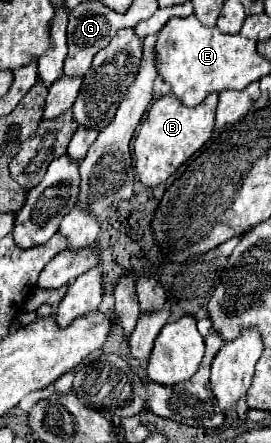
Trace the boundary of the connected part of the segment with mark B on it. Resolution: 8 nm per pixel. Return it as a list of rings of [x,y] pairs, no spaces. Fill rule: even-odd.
[[[217,93],[209,95],[197,107],[185,107],[175,95],[165,95],[157,99],[147,119],[139,127],[139,135],[133,143],[135,153],[135,169],[139,181],[147,187],[157,187],[165,183],[193,153],[197,153],[213,135],[215,127],[215,107],[217,107]]]

